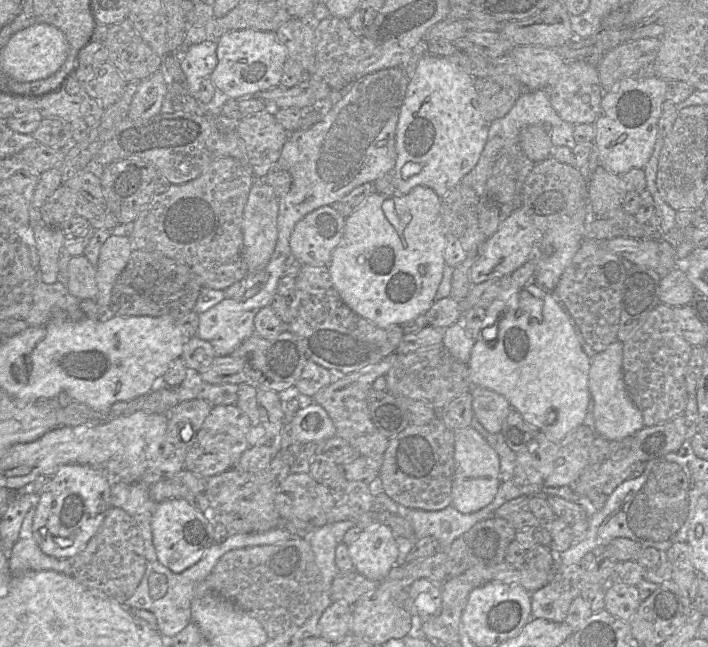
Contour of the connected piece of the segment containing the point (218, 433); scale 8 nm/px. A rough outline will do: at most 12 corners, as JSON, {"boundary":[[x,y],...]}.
{"boundary":[[213,406],[184,468],[210,478],[249,448],[249,419]]}

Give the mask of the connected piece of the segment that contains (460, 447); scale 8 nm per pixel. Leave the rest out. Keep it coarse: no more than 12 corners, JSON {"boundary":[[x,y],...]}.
{"boundary":[[472,426],[455,432],[452,505],[470,514],[500,486],[496,451]]}

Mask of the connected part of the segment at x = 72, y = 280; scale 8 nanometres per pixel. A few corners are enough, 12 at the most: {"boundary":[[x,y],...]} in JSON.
{"boundary":[[83,254],[71,256],[66,289],[79,300],[98,294],[95,266]]}

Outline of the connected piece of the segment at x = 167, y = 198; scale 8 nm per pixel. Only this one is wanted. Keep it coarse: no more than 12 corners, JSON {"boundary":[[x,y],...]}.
{"boundary":[[220,157],[154,195],[132,250],[224,291],[248,273],[244,207],[255,178]]}

